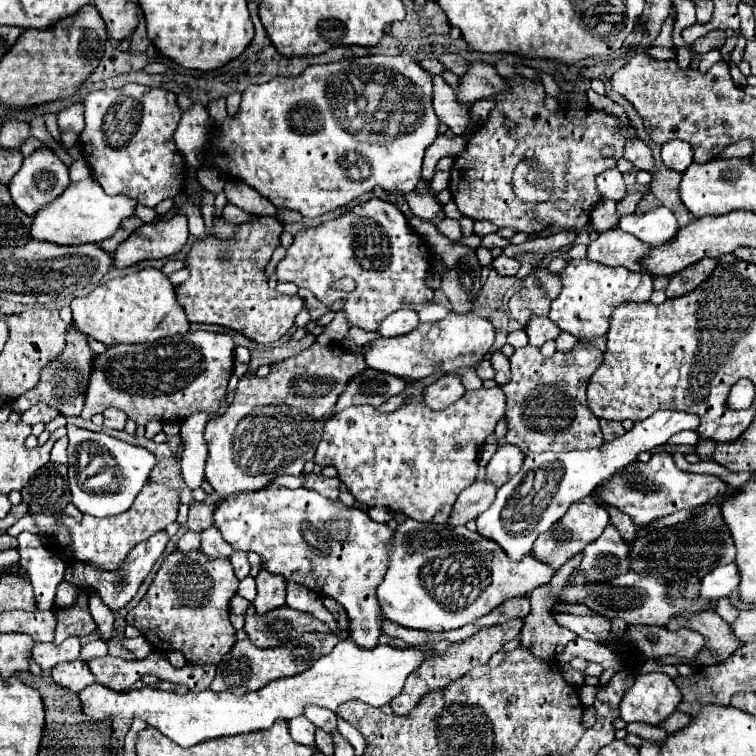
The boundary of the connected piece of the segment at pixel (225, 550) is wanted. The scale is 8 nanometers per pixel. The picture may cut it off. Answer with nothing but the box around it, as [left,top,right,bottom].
[201,527,233,559]

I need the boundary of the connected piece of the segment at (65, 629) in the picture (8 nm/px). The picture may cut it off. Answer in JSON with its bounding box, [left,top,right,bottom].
[53,589,97,643]

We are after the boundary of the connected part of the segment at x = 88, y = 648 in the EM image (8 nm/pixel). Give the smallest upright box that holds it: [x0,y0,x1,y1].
[79,639,107,661]

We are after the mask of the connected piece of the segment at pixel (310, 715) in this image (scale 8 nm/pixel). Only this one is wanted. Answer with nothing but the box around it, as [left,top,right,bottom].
[305,705,337,733]

